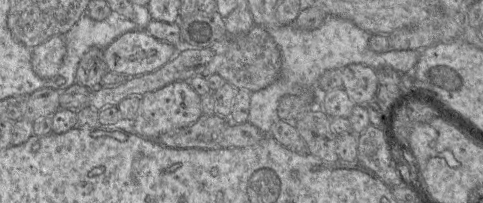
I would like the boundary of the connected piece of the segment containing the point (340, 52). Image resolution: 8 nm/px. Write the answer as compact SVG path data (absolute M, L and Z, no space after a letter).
M328 16L324 23L313 30L301 30L293 25L265 28L281 51L281 70L278 78L267 87L252 92L248 122L263 133L269 133L280 120L278 105L283 96L303 91L314 91L319 78L328 70L342 69L350 64L364 64L374 69L390 67L399 73L411 73L421 50L390 50L383 53L369 47L371 34L357 27L353 22Z

